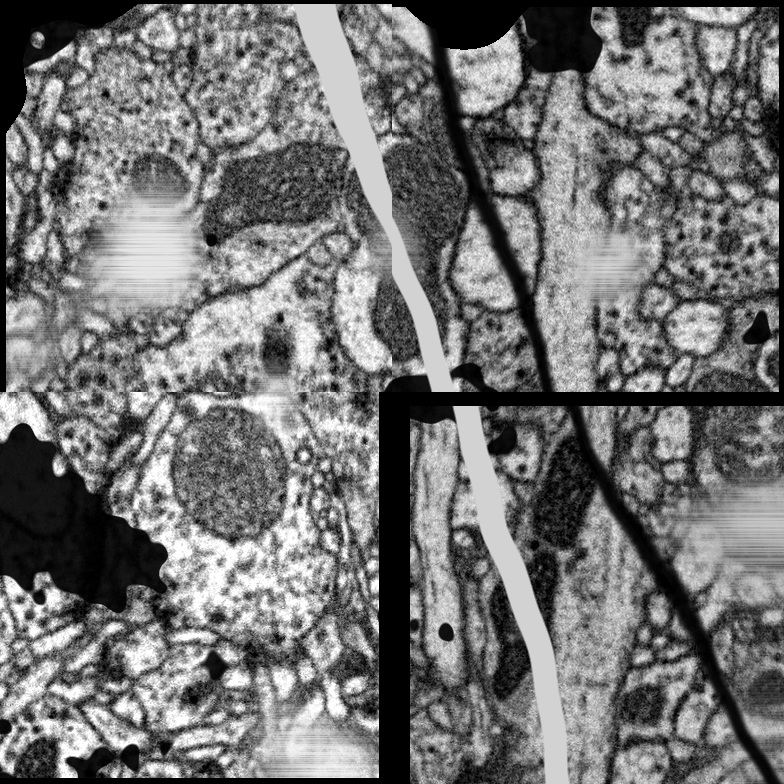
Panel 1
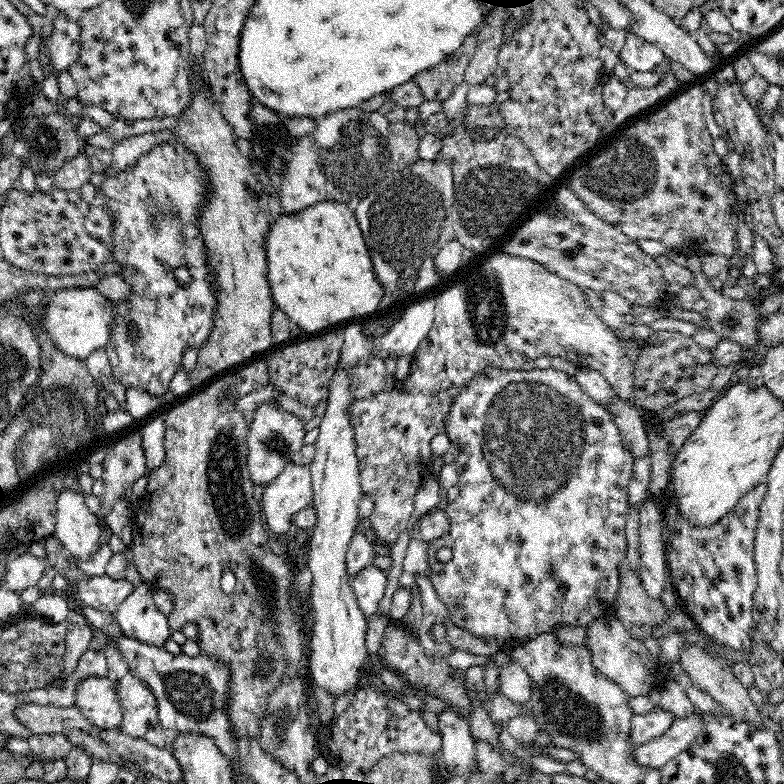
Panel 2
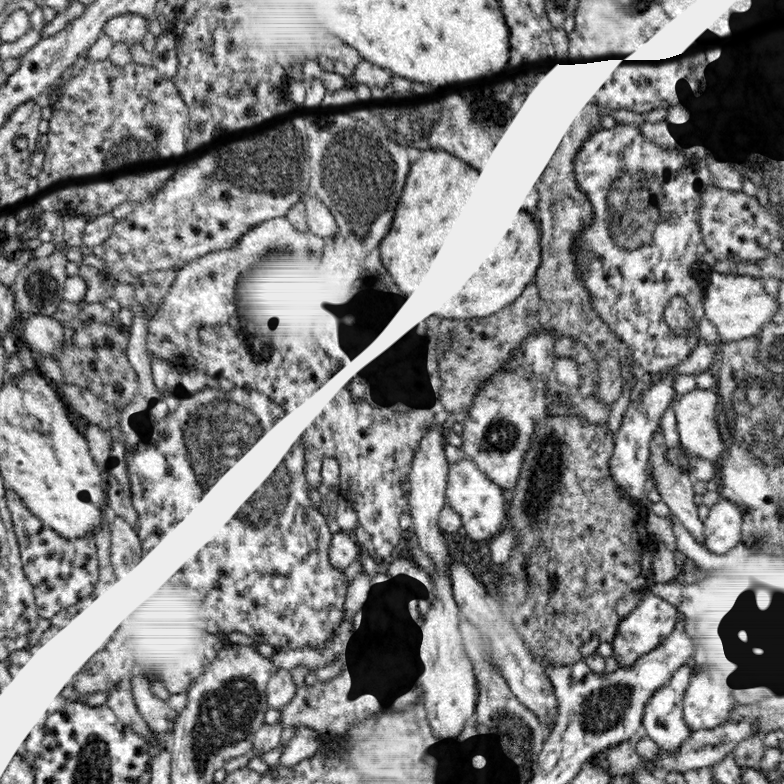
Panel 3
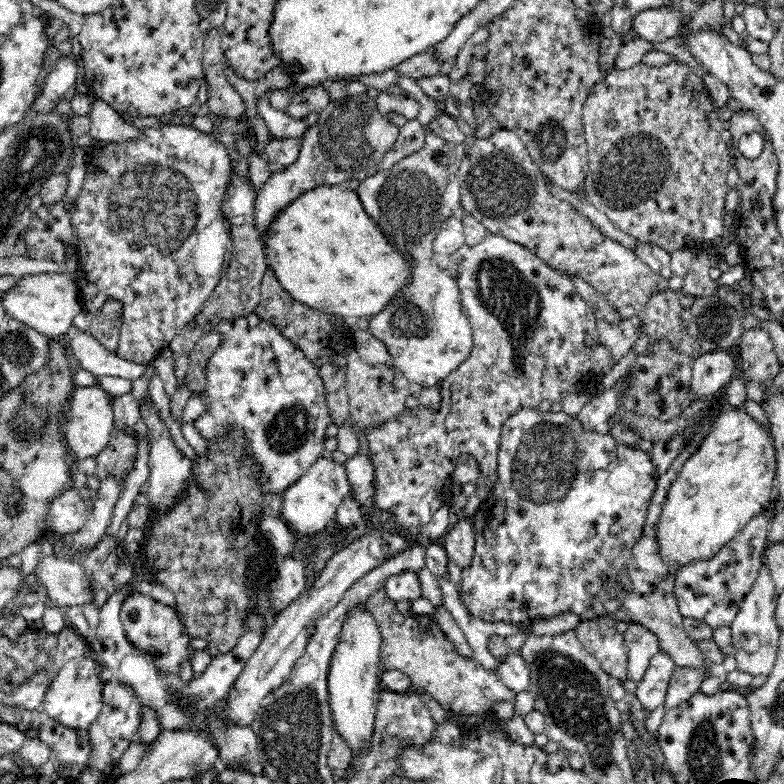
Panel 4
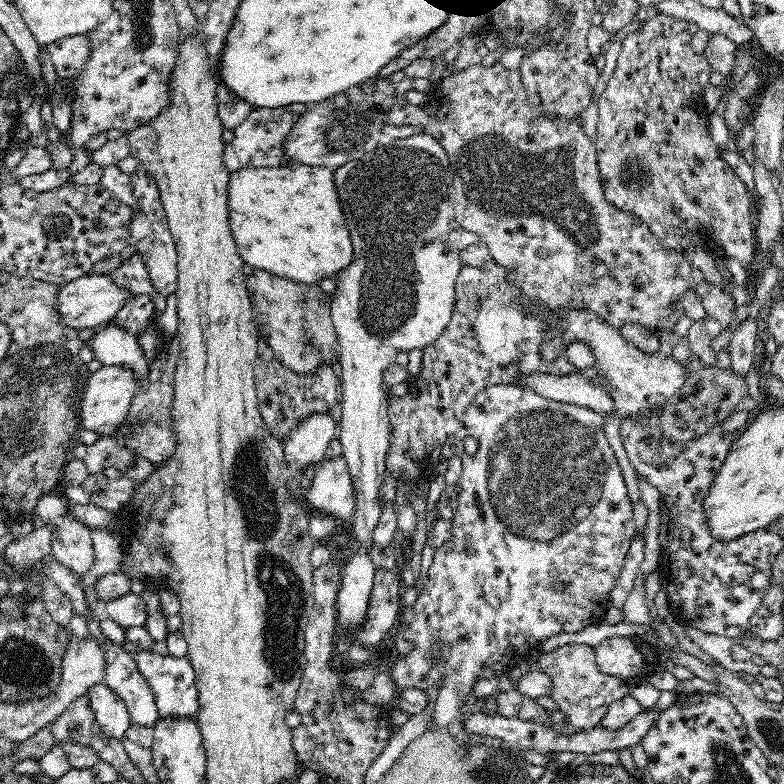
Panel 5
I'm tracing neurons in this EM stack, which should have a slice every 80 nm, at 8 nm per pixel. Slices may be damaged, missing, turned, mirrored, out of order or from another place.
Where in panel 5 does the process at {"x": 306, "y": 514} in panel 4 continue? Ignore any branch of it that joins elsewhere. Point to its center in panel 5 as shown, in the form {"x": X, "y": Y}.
{"x": 333, "y": 492}

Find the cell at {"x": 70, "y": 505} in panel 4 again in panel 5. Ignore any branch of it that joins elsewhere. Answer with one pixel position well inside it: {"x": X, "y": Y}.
{"x": 71, "y": 542}

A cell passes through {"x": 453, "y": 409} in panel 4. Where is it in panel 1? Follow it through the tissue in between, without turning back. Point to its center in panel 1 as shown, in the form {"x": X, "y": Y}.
{"x": 275, "y": 342}

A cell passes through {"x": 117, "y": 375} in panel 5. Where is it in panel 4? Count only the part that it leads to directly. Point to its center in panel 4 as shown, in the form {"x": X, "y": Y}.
{"x": 89, "y": 422}

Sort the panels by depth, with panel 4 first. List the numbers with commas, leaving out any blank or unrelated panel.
4, 3, 2, 1, 5

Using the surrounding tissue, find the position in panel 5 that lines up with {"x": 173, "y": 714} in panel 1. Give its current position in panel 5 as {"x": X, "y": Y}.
{"x": 584, "y": 714}

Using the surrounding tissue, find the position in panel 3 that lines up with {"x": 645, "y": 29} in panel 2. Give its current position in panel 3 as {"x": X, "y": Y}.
{"x": 129, "y": 1}

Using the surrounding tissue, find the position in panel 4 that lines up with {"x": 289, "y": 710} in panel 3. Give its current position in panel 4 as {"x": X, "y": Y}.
{"x": 511, "y": 696}

